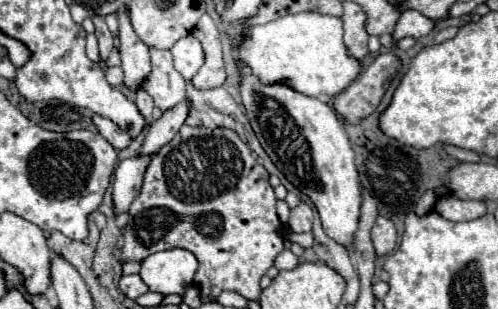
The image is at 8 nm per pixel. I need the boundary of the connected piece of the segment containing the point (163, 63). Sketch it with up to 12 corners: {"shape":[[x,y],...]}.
{"shape":[[150,48],[143,82],[163,112],[187,100],[169,50]]}

